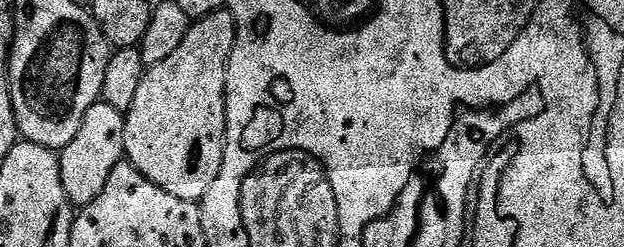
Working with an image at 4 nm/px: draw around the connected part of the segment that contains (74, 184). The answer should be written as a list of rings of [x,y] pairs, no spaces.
[[[102,102],[85,110],[85,118],[81,122],[81,130],[77,130],[77,138],[73,138],[73,142],[69,142],[69,146],[59,152],[61,186],[65,186],[65,194],[71,199],[72,205],[82,206],[93,202],[97,194],[105,190],[109,174],[113,174],[113,166],[124,163],[123,139],[126,121],[124,112]]]

